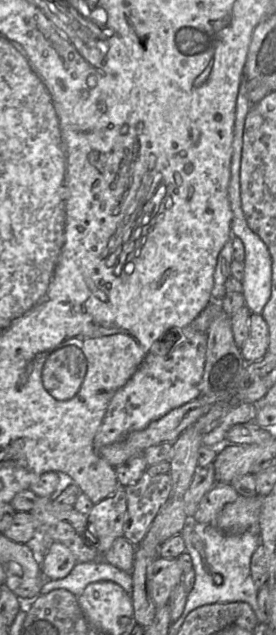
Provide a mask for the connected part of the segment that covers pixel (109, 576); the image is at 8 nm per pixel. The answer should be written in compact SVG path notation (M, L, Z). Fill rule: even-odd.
M100 560L85 563L77 562L65 578L44 580L40 595L55 589L66 589L79 597L88 584L99 581L117 583L130 595L133 590L131 573L121 570L105 560Z

